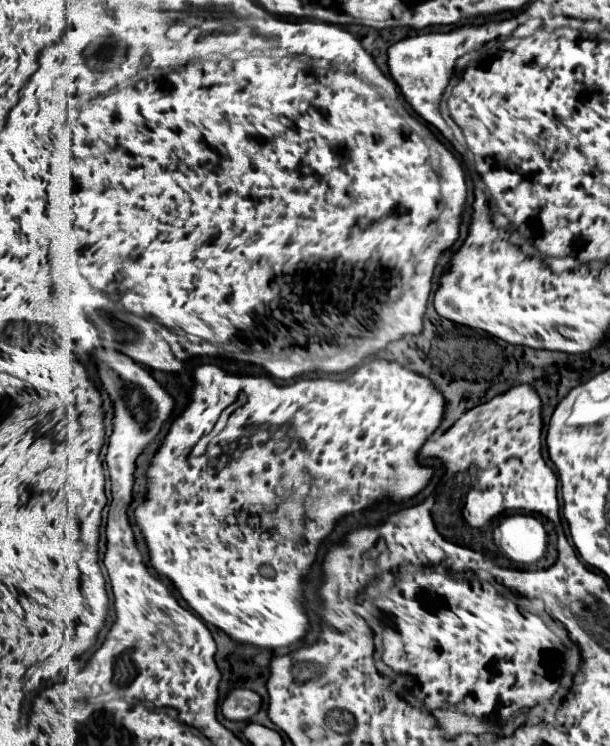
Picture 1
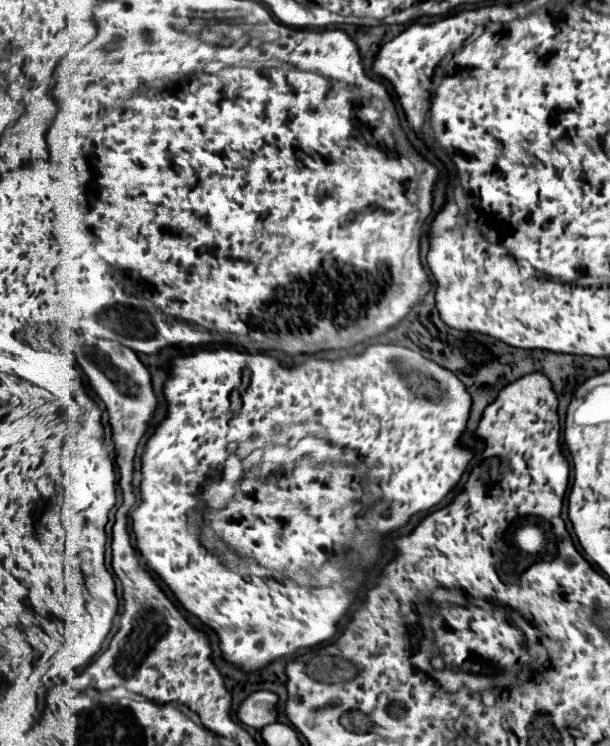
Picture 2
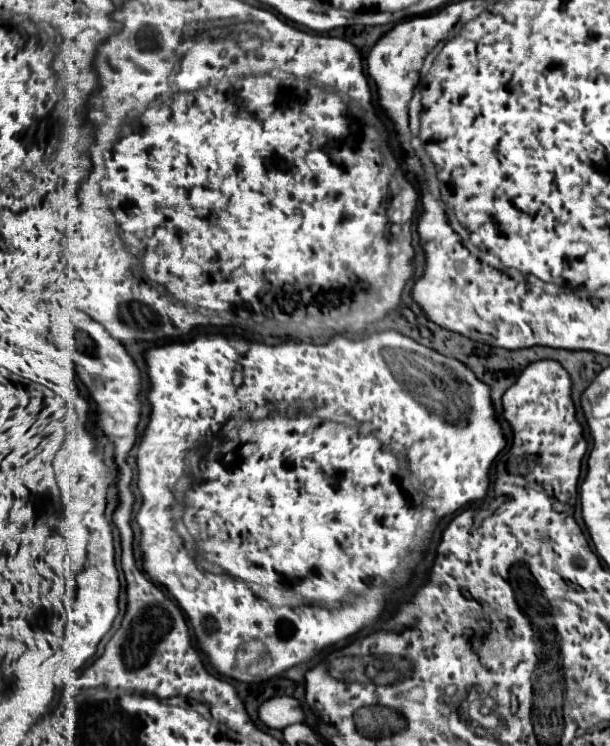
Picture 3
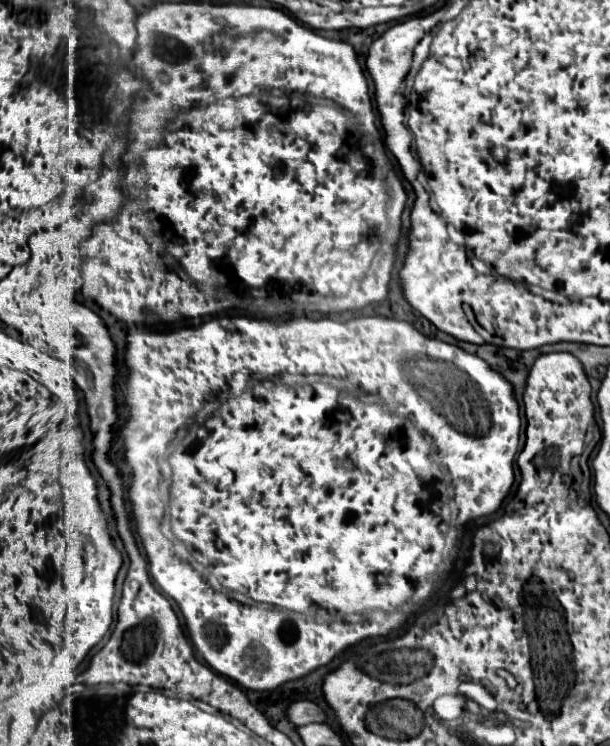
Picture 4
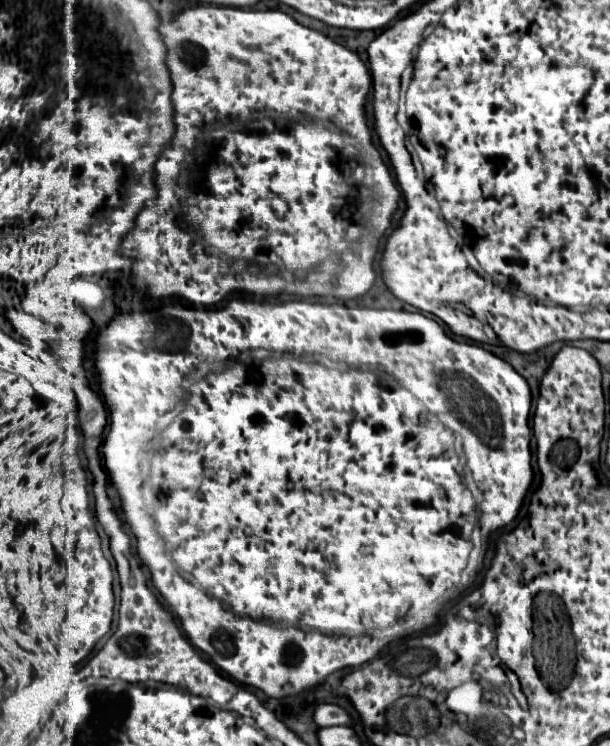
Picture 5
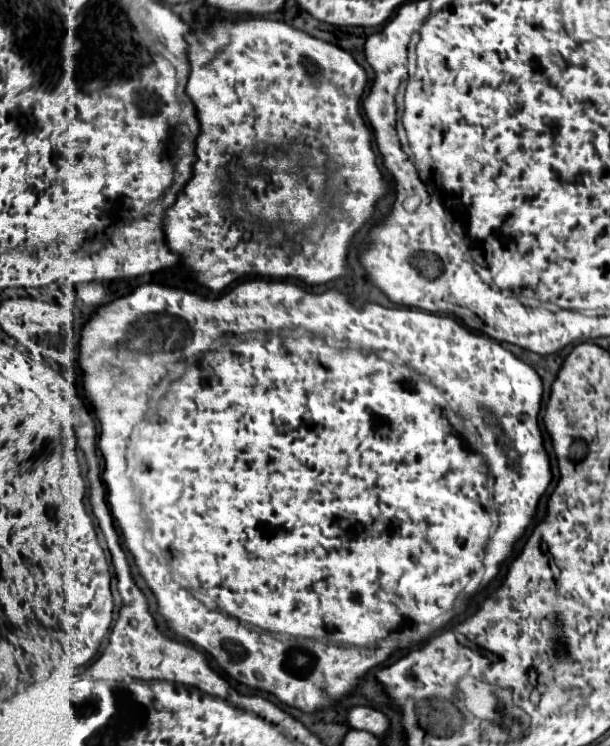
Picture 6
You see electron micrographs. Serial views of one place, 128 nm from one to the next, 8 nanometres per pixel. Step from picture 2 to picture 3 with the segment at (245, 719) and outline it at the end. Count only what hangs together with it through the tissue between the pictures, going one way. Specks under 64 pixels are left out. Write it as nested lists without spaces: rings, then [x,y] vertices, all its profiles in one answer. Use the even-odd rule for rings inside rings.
[[[274,696],[258,706],[258,718],[268,728],[286,728],[304,720],[304,710],[296,698]]]

